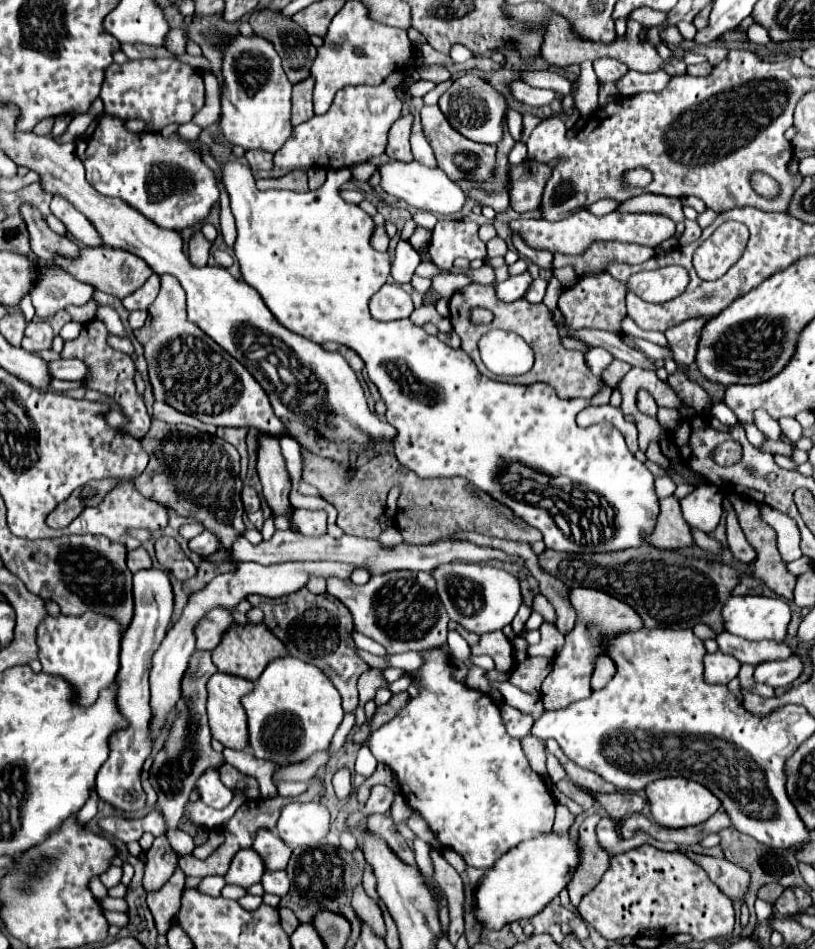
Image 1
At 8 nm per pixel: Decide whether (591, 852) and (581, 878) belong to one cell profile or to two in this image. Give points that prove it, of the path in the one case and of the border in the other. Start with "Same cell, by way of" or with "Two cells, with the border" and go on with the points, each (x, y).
Same cell, by way of (589, 865)

